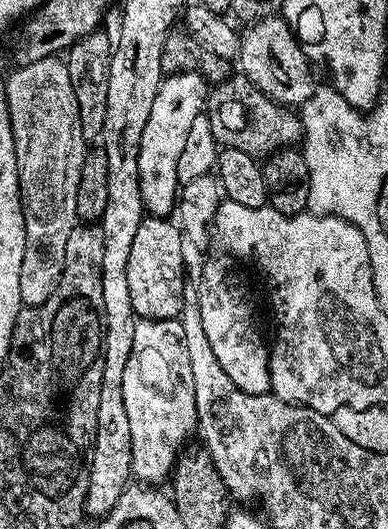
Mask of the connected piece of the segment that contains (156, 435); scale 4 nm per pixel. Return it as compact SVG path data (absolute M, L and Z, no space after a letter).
M143 318L136 321L136 337L132 340L128 364L124 364L122 387L124 412L128 412L128 432L132 432L131 475L142 484L165 483L171 477L180 451L187 445L186 437L198 429L192 364L188 364L188 344L184 344L184 329L178 318Z

